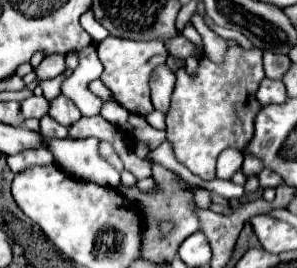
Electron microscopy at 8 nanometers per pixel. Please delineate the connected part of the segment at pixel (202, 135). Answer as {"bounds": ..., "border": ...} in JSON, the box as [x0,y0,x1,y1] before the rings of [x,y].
{"bounds":[165,46,264,180],"border":[[[231,46],[225,64],[201,58],[195,76],[189,76],[185,68],[179,68],[171,110],[165,119],[167,140],[173,144],[177,160],[199,178],[213,180],[217,156],[225,148],[237,148],[244,156],[243,173],[258,175],[264,165],[258,158],[248,155],[245,146],[253,138],[253,120],[261,108],[255,92],[263,78],[263,52],[259,48],[243,50],[241,46]]]}

